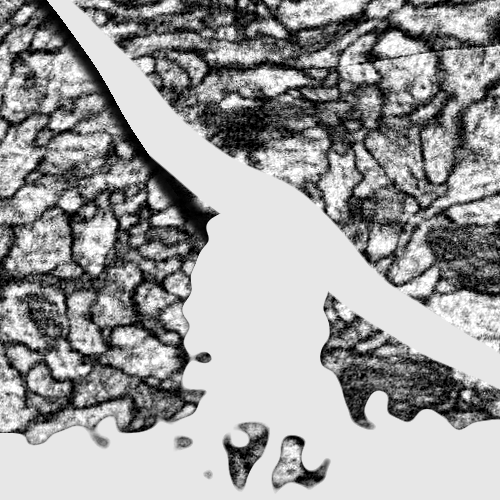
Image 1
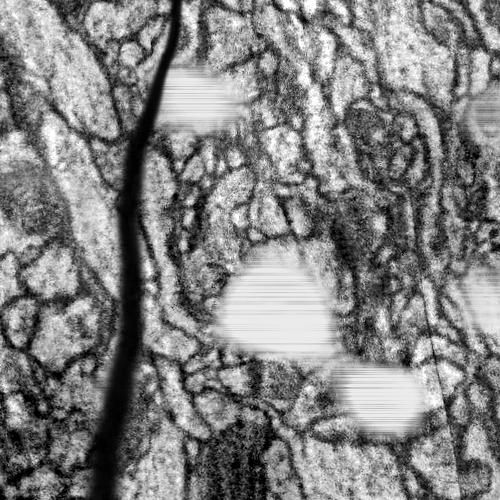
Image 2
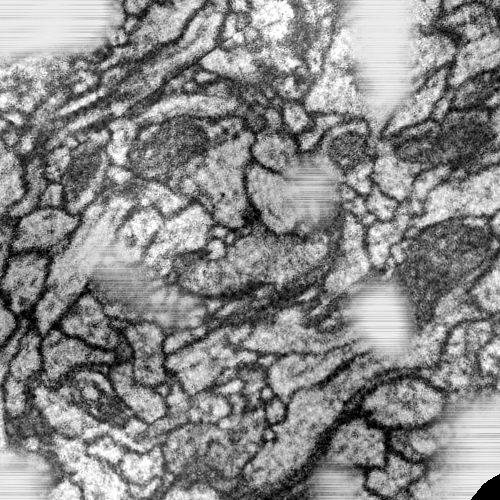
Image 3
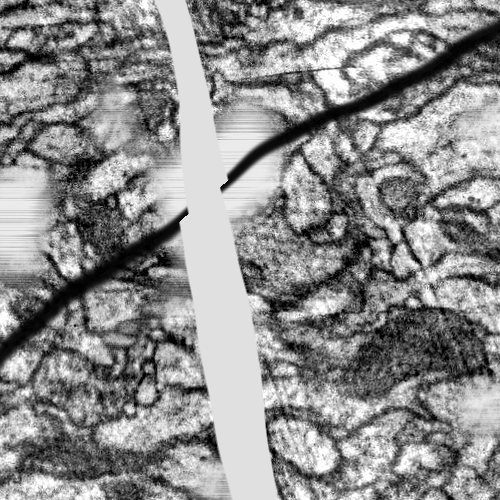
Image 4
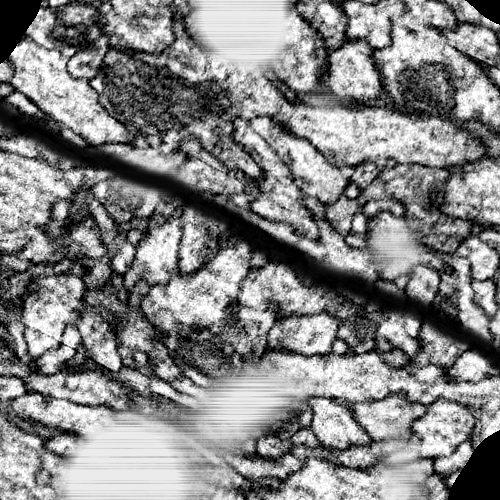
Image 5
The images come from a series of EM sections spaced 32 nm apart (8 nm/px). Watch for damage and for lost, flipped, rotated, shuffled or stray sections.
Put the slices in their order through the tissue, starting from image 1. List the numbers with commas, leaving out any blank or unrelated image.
1, 2, 5, 3, 4

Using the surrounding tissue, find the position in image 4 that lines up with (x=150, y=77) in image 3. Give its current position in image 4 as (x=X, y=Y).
(x=268, y=63)

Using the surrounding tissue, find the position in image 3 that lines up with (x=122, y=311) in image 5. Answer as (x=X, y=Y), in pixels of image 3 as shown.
(x=250, y=95)

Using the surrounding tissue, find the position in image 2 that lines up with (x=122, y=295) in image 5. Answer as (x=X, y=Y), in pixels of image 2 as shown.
(x=359, y=328)

